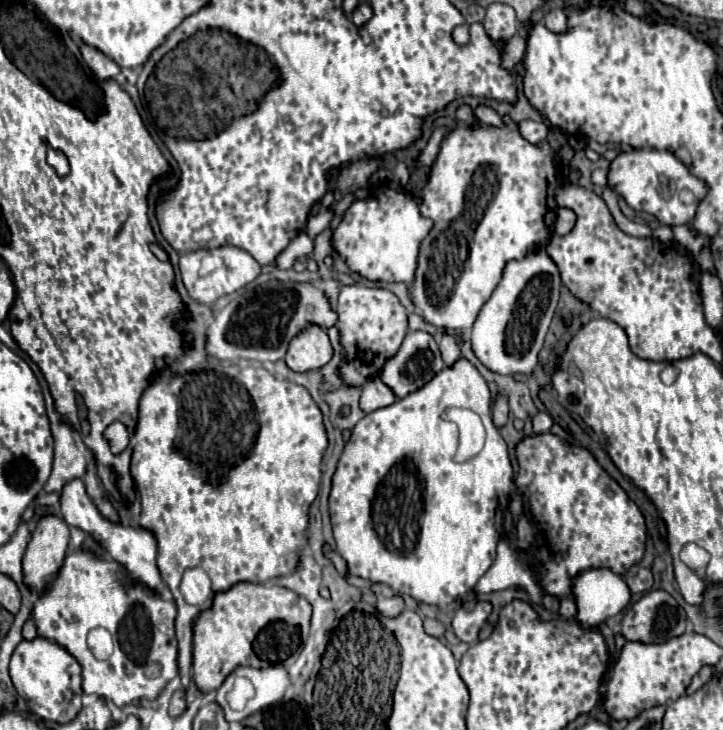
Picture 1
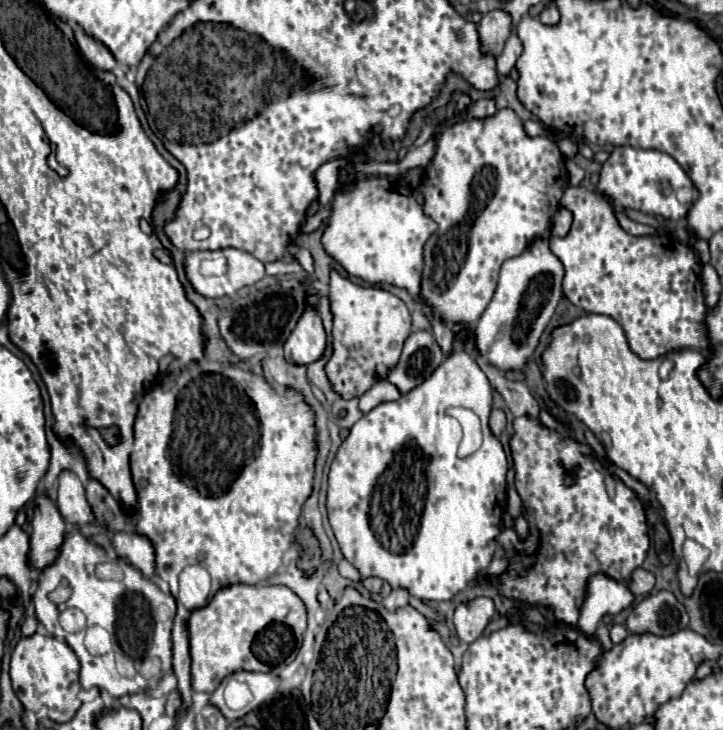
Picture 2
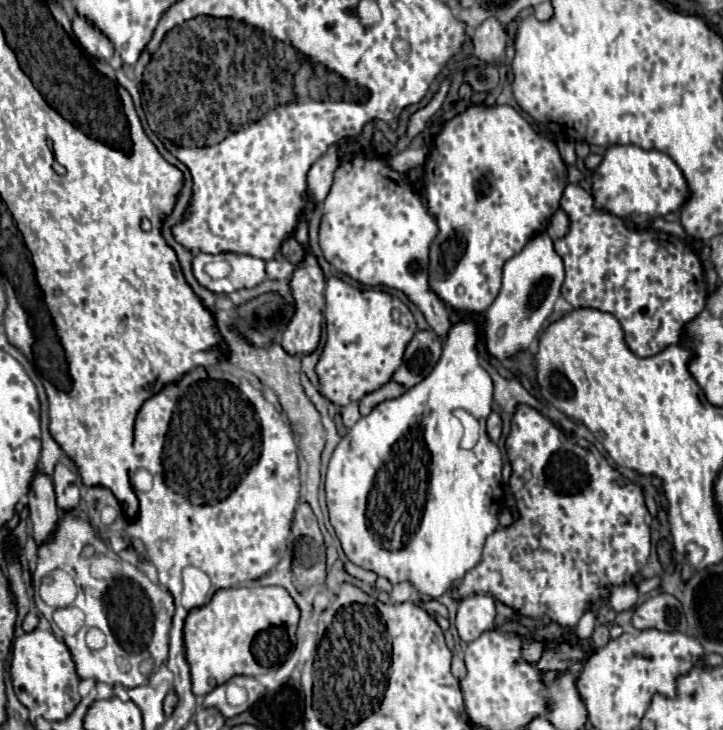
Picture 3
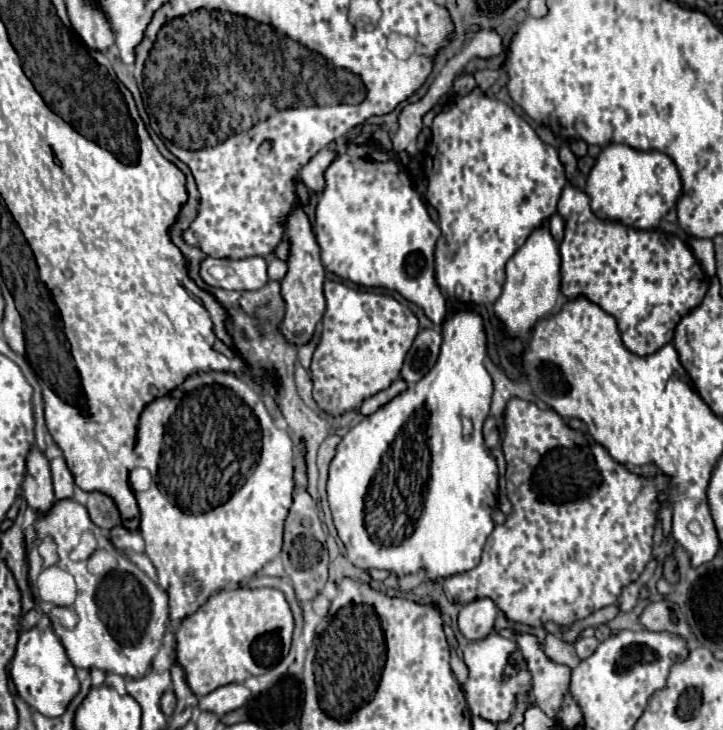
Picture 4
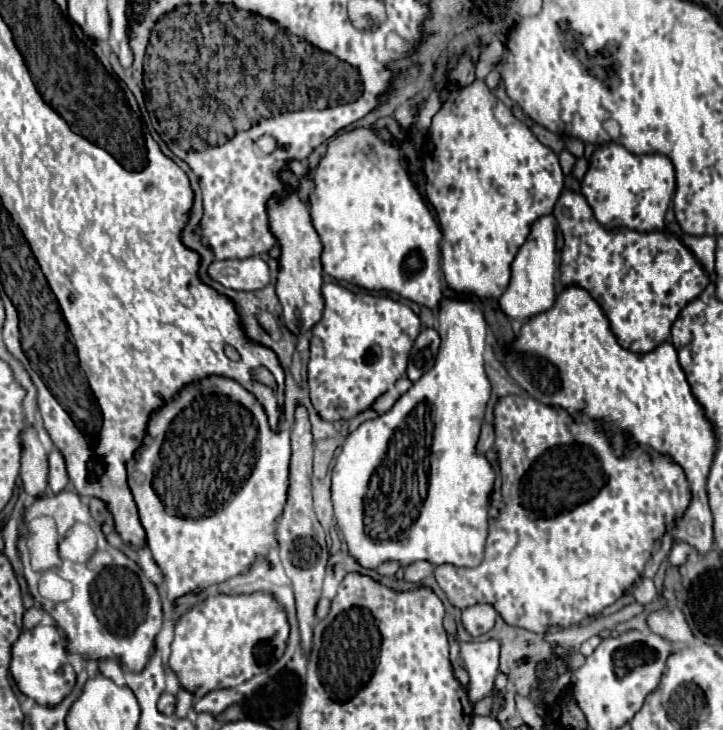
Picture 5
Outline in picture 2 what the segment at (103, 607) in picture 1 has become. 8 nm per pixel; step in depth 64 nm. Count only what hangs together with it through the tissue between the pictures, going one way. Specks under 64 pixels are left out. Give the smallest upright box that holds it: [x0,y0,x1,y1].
[34,534,176,698]

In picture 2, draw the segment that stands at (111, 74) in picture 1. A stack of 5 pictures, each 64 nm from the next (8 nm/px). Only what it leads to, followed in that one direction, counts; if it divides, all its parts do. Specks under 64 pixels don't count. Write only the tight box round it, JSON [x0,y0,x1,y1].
[74,28,116,72]

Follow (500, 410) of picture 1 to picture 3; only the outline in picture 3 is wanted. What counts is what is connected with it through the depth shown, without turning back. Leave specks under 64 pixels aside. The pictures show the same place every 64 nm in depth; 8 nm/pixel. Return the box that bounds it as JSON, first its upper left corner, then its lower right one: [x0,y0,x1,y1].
[488,412,502,442]

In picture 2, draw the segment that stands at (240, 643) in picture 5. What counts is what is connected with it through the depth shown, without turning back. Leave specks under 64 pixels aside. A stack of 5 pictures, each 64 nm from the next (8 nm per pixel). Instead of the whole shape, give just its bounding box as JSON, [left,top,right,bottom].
[188,584,306,694]

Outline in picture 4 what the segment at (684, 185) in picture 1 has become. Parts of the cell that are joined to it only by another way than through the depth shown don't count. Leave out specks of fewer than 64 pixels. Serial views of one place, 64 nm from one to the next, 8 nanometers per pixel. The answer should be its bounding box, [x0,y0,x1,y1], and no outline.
[586,144,682,230]

